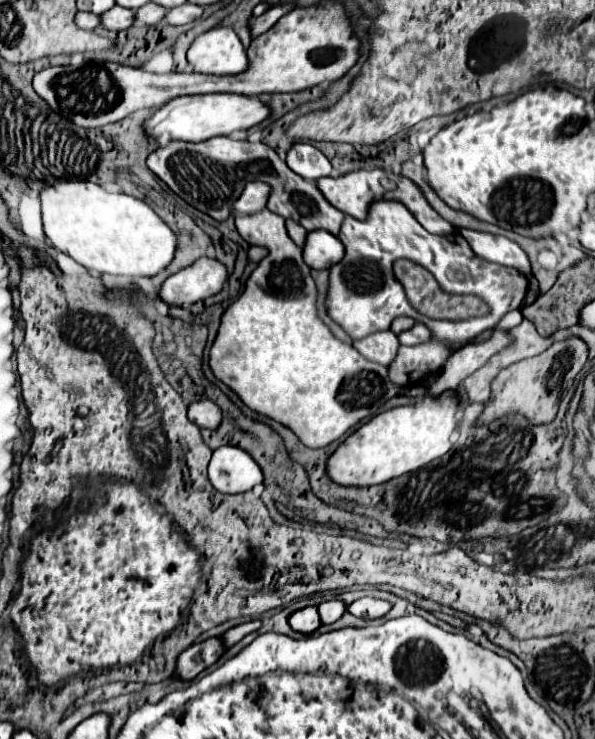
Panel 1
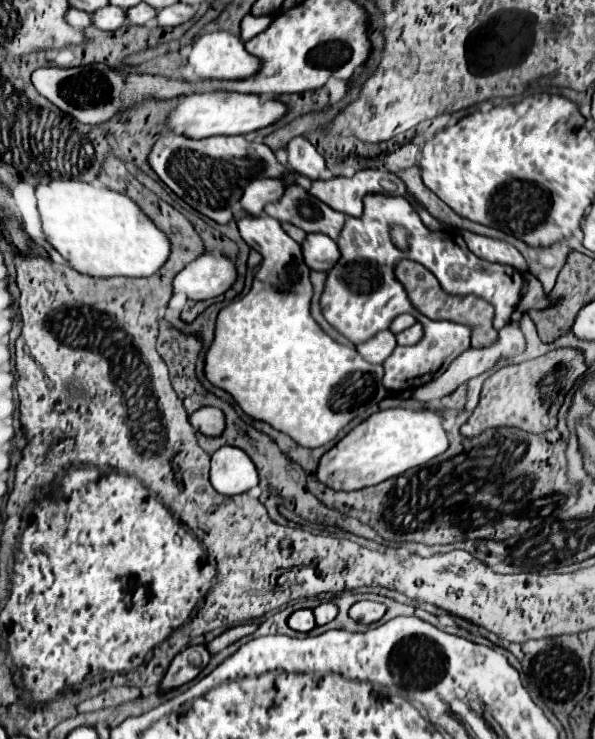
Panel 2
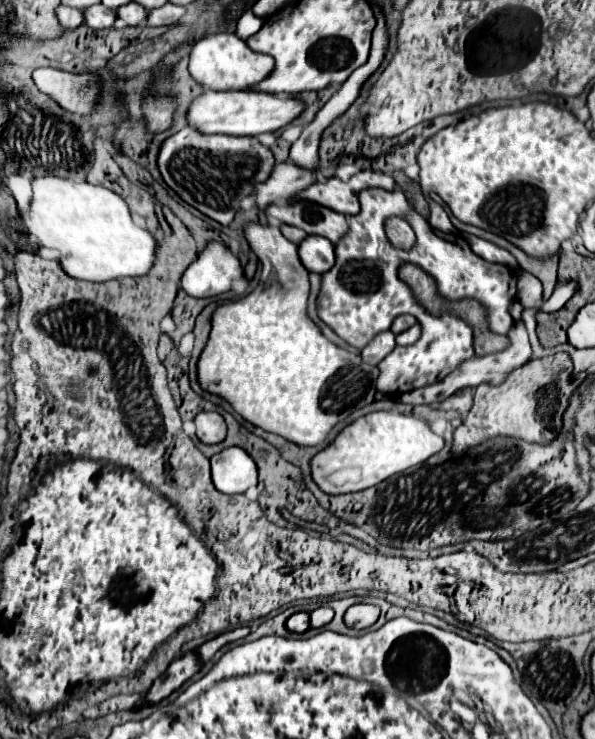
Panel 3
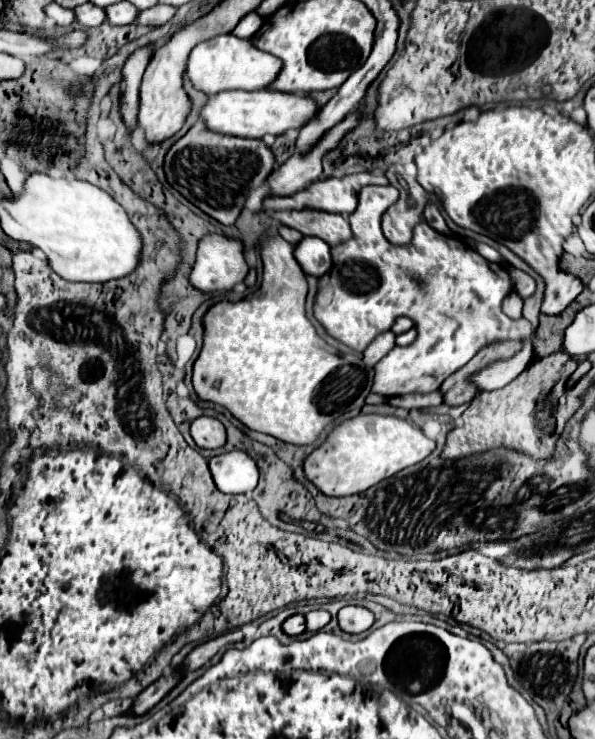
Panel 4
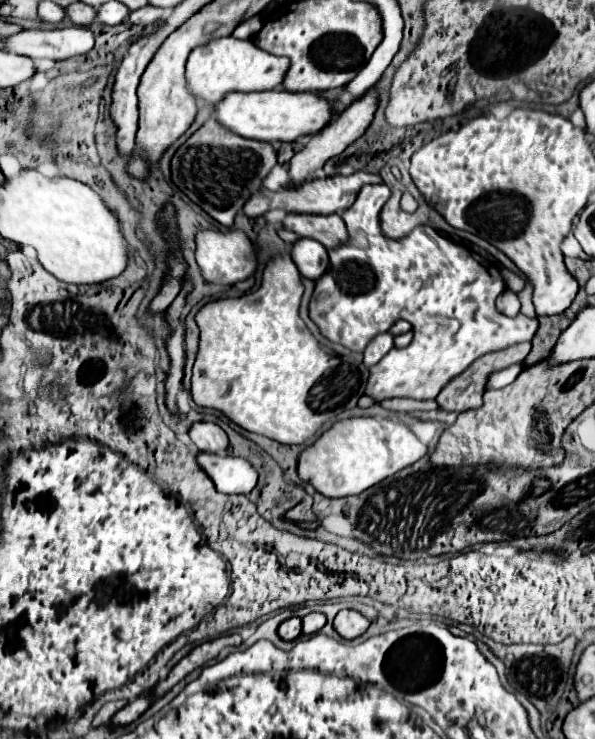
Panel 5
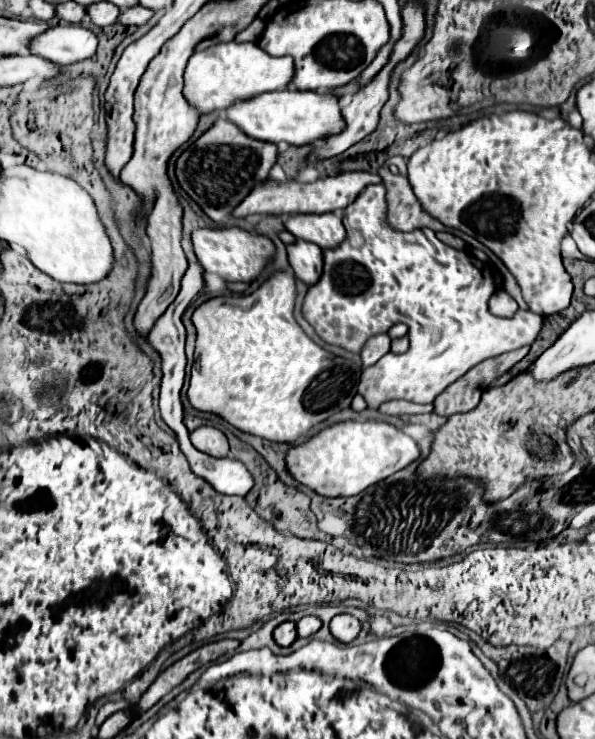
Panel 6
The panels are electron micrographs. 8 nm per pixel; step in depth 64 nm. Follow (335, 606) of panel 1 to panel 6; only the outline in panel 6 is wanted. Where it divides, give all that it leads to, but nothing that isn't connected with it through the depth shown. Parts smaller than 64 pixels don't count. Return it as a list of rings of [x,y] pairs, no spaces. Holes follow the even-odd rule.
[[[304,616],[302,620],[296,622],[298,638],[310,638],[312,634],[316,634],[320,630],[320,626],[322,626],[322,622],[316,616]]]

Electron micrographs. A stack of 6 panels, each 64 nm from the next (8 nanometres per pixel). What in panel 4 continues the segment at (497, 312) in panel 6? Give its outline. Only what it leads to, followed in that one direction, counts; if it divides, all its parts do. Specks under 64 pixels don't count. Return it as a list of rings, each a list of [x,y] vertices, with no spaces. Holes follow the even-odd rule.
[[[510,293],[502,303],[502,310],[504,314],[508,314],[510,318],[520,318],[522,316],[523,300],[516,293]]]

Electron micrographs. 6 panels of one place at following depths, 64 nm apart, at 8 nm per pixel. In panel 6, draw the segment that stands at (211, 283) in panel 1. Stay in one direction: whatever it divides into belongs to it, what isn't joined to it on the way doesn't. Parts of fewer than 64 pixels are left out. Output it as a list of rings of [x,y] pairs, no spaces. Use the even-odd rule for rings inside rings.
[[[230,226],[230,228],[208,228],[208,230],[194,230],[192,244],[198,262],[204,266],[206,272],[214,272],[228,282],[254,282],[266,264],[274,258],[274,242],[268,236],[246,232],[244,228]]]

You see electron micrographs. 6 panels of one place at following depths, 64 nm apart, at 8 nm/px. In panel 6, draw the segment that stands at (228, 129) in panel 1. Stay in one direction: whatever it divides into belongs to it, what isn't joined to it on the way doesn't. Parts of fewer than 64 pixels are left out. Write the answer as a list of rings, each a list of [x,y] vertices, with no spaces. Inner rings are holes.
[[[276,90],[260,94],[252,100],[236,102],[226,110],[228,120],[244,128],[244,132],[264,142],[286,142],[292,146],[306,146],[316,140],[324,140],[330,134],[344,130],[344,116],[338,98],[332,92],[300,92],[300,90]]]

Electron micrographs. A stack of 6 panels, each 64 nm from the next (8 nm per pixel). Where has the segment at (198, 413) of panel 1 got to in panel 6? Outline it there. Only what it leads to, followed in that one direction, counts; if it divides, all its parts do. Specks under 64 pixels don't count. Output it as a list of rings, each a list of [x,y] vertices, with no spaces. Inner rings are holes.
[[[212,426],[196,428],[194,432],[190,432],[190,440],[192,440],[194,448],[198,448],[204,454],[210,454],[214,458],[226,458],[228,456],[226,436]]]

